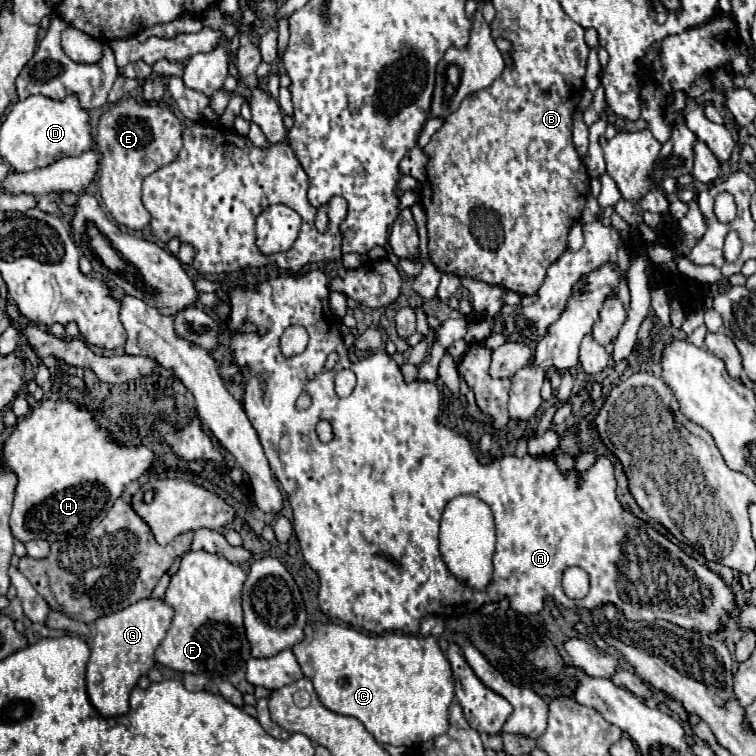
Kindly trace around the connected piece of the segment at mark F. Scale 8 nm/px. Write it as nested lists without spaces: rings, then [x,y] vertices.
[[[204,551],[186,553],[164,595],[164,601],[174,609],[174,619],[154,659],[174,671],[188,671],[208,679],[226,679],[238,669],[244,669],[246,661],[252,657],[240,597],[244,581],[246,571],[224,557]]]

